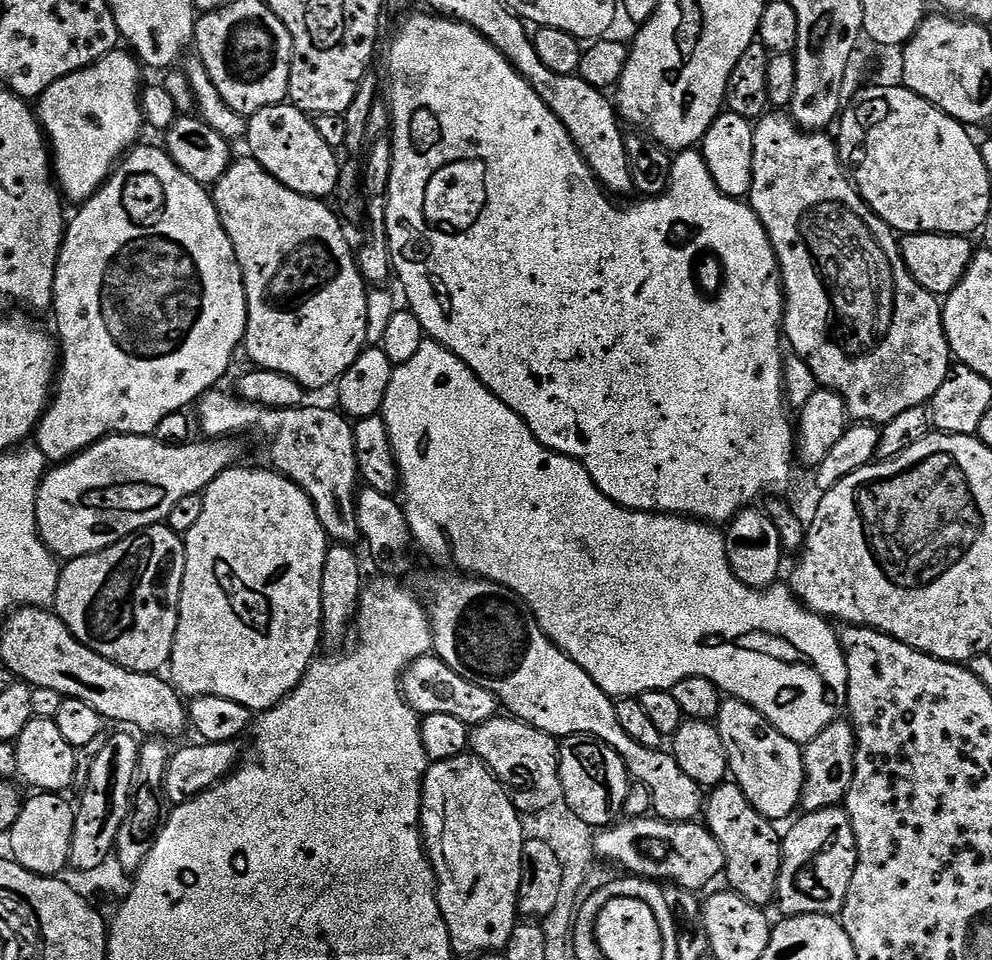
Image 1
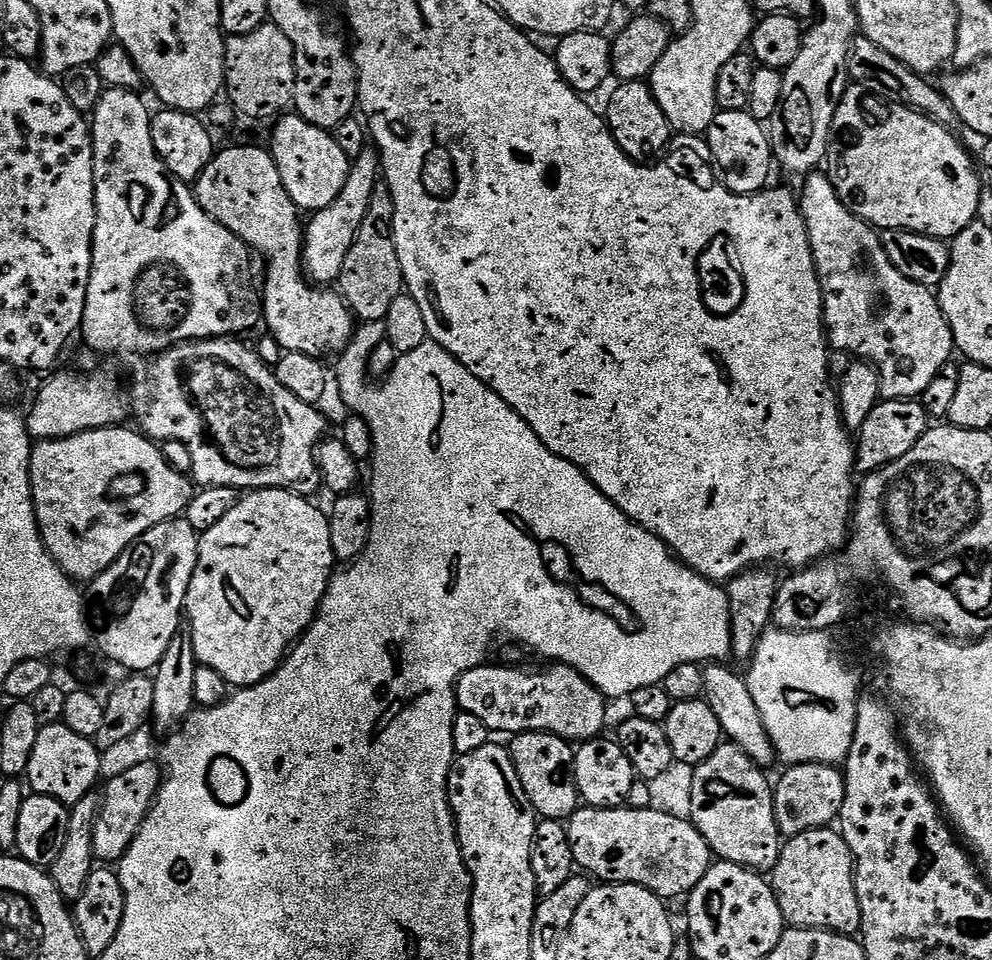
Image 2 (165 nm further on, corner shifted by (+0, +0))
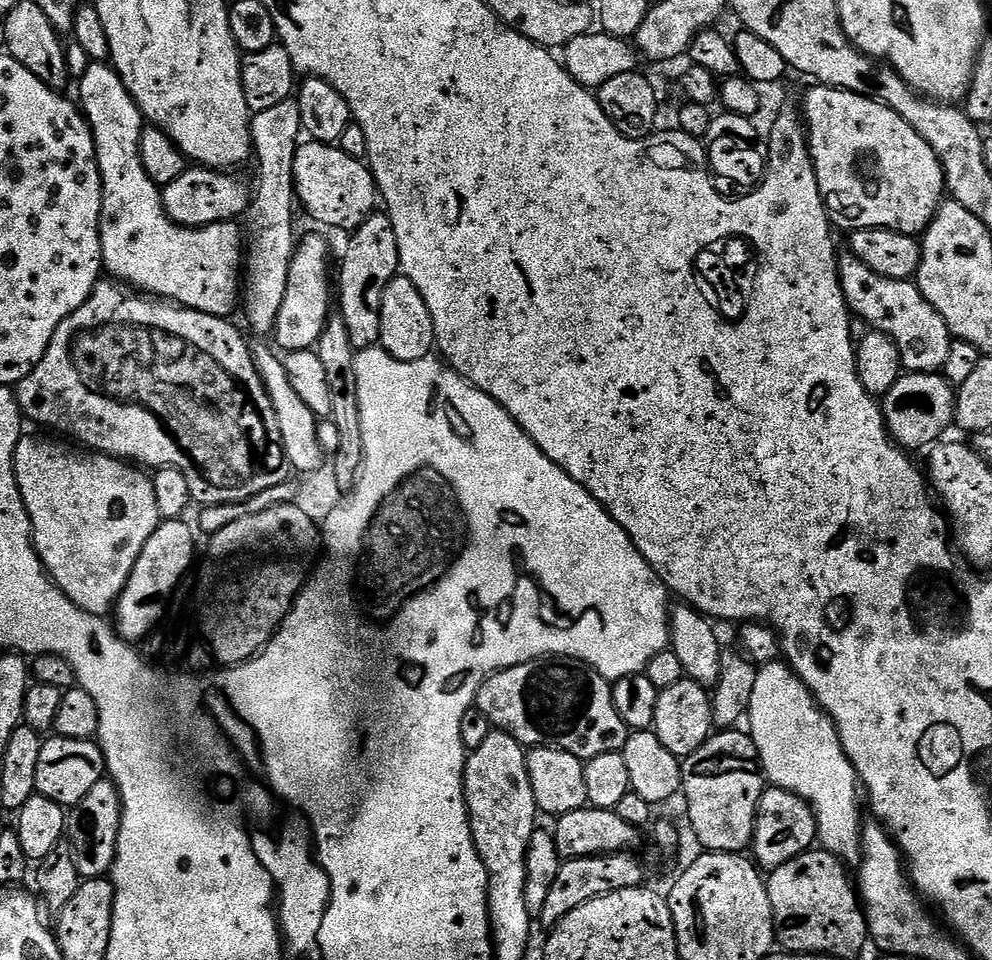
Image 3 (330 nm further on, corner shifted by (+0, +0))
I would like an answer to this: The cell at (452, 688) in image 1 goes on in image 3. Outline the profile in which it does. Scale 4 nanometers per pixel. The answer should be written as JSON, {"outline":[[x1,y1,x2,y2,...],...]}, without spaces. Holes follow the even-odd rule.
{"outline":[[554,656,545,659,543,663,533,662,500,669,481,686,475,707,486,714,493,729,508,732,518,743,561,748,585,762,593,760,598,754,623,752,630,735,629,726,620,717,620,709,616,707,609,680,602,678,602,674,595,672,589,664,571,660,568,656]]}

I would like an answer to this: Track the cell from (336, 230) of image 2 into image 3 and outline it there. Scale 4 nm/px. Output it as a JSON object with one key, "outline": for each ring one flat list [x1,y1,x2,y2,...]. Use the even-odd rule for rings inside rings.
{"outline":[[310,234,295,247,289,266,288,286,276,320,273,337,284,352,313,349,327,324,330,309,330,248,320,234]]}

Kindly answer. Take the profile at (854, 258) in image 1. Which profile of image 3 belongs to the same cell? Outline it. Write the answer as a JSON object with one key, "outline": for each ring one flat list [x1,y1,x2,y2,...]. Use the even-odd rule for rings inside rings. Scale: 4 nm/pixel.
{"outline":[[855,254,847,255,841,255,838,263,840,285,849,309,857,317,860,315,869,329,886,334,896,343,900,363,908,372,940,372,946,358,950,358,950,346,954,339,942,314,934,310,912,280,891,280,879,276]]}

